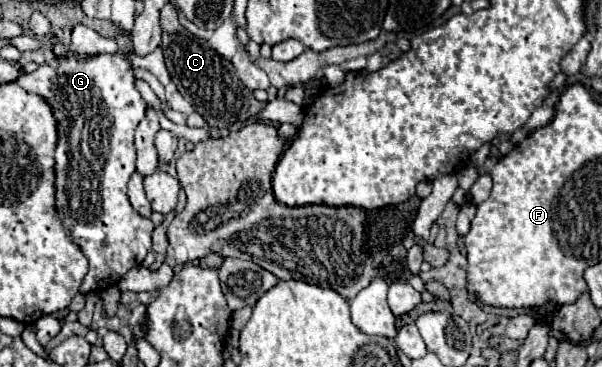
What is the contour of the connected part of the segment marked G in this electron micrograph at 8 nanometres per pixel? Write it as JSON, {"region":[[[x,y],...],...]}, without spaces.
{"region":[[[96,55],[90,61],[58,57],[16,81],[26,91],[48,99],[54,109],[58,123],[56,211],[90,265],[80,285],[82,295],[116,285],[150,251],[154,223],[136,213],[126,195],[126,183],[136,171],[134,129],[146,113],[130,67],[122,55]]]}

